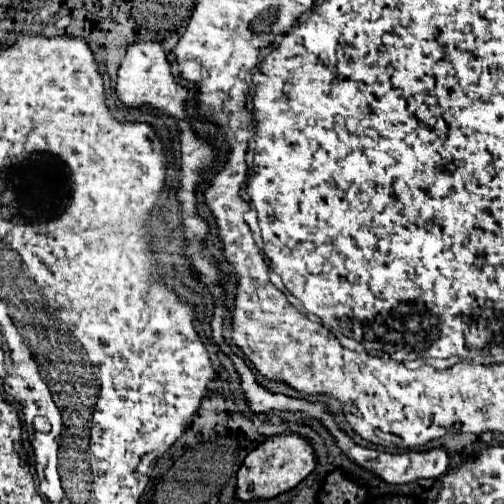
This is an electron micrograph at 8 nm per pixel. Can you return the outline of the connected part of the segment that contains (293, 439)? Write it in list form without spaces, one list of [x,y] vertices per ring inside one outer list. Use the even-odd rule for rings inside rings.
[[[279,435],[261,443],[255,451],[251,451],[243,465],[237,471],[237,489],[235,499],[239,501],[255,501],[255,499],[273,499],[289,489],[293,489],[299,481],[303,481],[315,467],[315,451],[313,447],[299,435]]]

